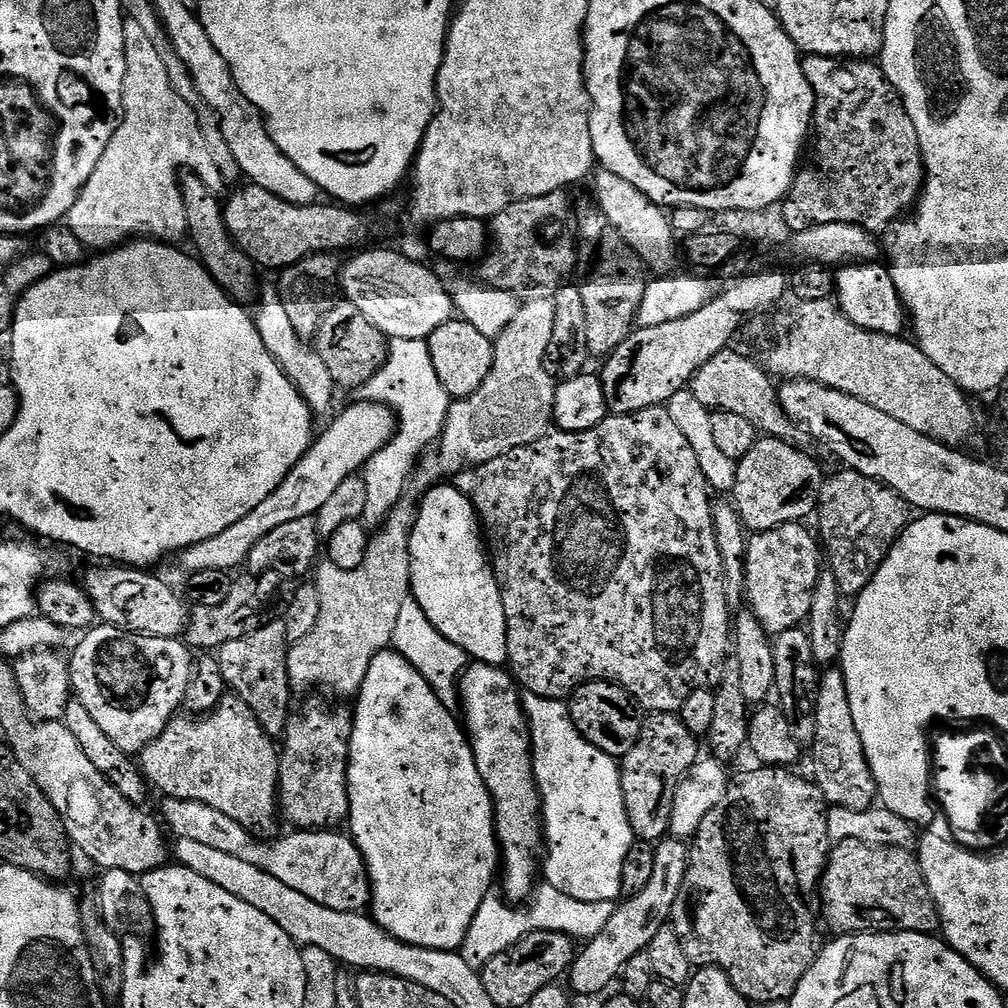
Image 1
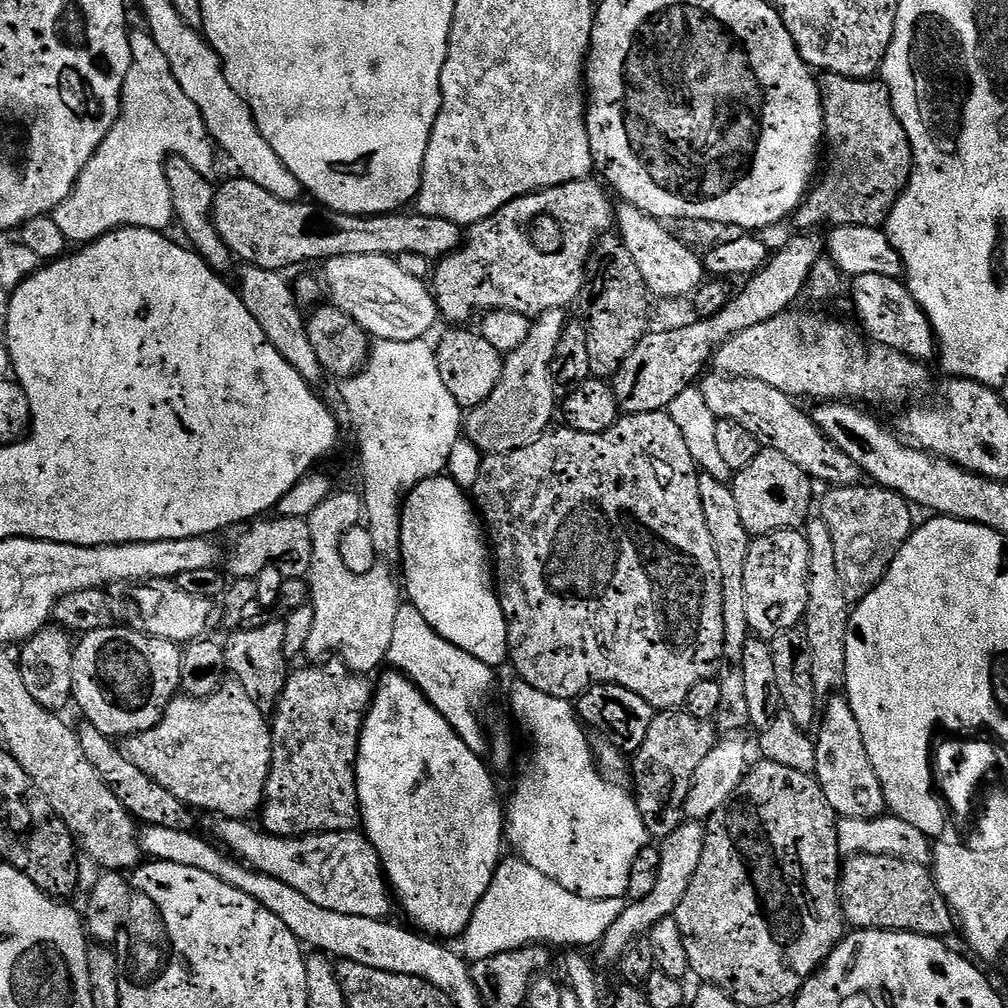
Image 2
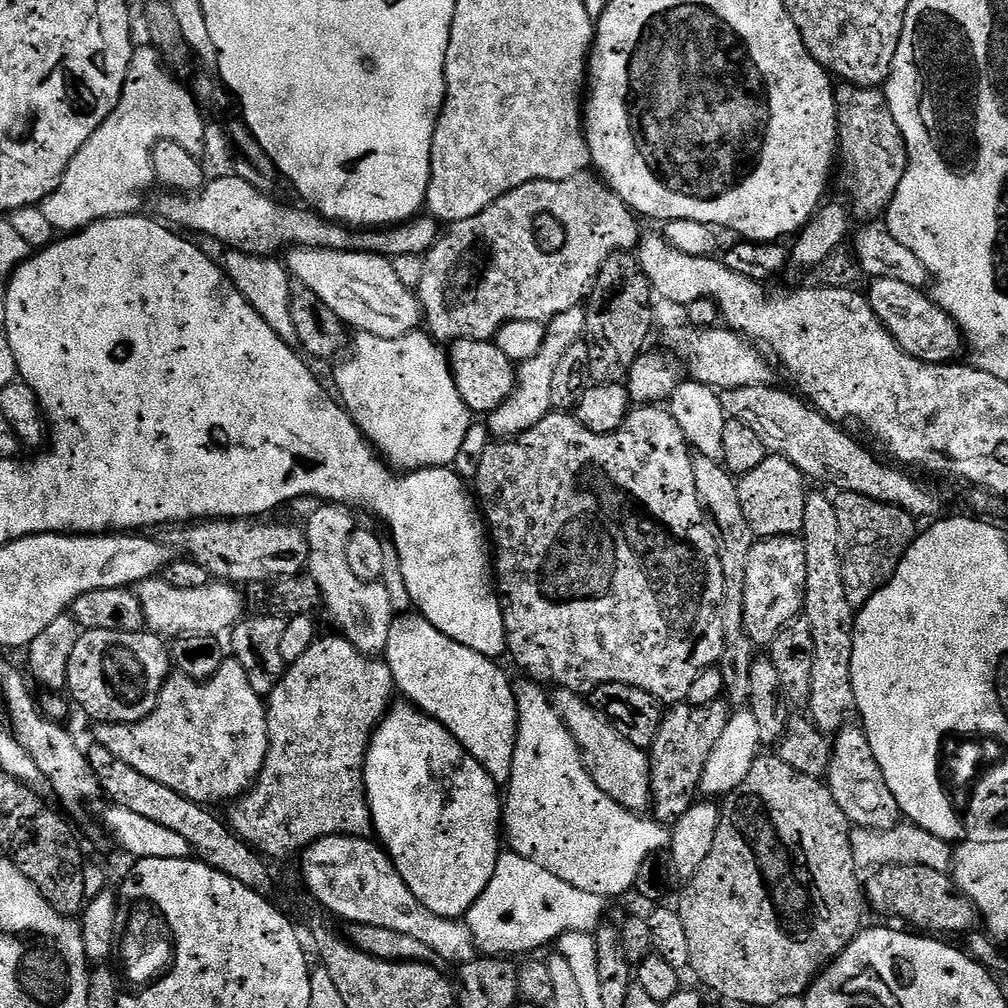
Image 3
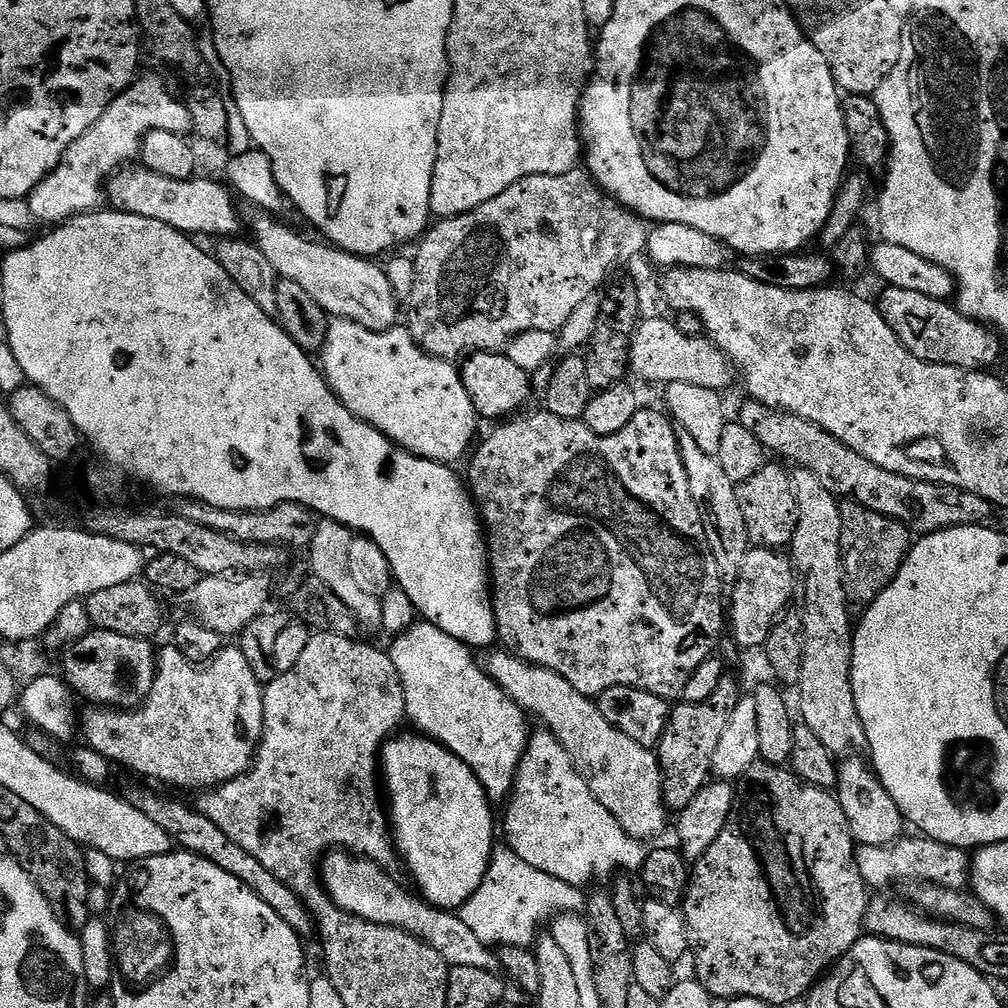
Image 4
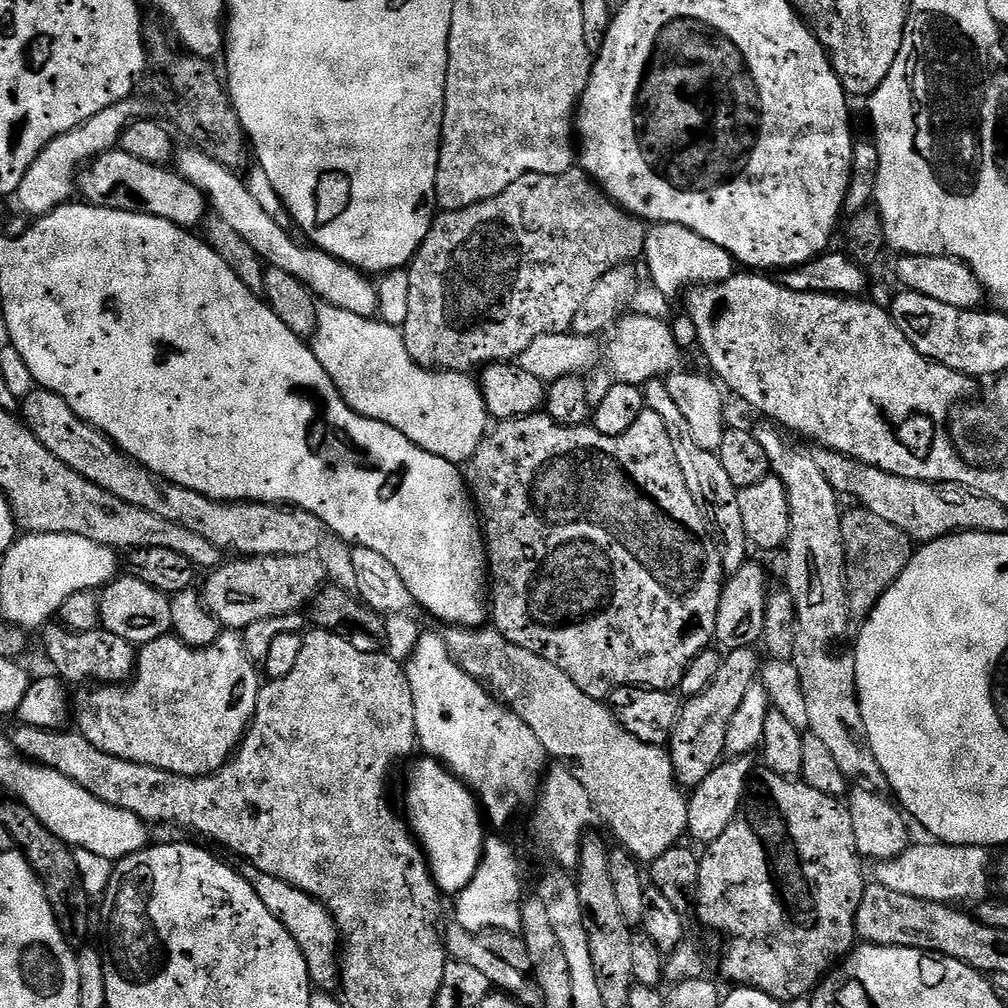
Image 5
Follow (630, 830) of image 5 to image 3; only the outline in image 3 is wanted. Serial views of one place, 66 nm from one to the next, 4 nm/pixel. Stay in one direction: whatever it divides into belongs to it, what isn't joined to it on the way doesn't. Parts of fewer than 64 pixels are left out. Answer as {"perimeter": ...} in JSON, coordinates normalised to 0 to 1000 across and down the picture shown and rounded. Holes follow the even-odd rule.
{"perimeter":[[[561,683],[551,688],[550,697],[562,716],[569,736],[575,742],[581,764],[589,776],[593,776],[593,784],[605,788],[609,796],[613,796],[626,806],[635,808],[644,801],[647,792],[645,780],[644,747],[640,743],[629,740],[587,702],[586,697],[576,688],[566,687]]]}

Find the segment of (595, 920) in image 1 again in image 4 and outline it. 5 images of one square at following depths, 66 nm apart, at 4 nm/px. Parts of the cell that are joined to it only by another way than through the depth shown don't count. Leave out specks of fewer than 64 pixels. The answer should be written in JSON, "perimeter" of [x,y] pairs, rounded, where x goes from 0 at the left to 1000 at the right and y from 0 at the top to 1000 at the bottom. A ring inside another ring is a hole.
{"perimeter":[[[503,839],[489,840],[486,859],[478,879],[470,883],[468,890],[454,903],[458,915],[470,923],[485,938],[514,938],[523,940],[531,938],[536,920],[547,918],[553,909],[560,906],[575,907],[580,904],[581,889],[576,882],[565,879],[538,863],[530,863],[526,855],[518,855],[514,847]]]}

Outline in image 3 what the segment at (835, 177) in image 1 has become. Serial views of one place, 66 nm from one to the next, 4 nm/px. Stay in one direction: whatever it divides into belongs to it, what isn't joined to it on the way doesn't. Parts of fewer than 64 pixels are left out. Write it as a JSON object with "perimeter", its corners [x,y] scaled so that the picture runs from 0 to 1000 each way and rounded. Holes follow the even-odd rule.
{"perimeter":[[[837,81],[828,88],[828,92],[829,128],[833,134],[831,140],[831,175],[833,171],[833,183],[837,186],[838,190],[836,193],[850,219],[865,220],[868,219],[865,218],[868,214],[876,215],[880,211],[883,200],[899,173],[901,146],[895,137],[895,129],[891,129],[891,121],[887,121],[887,113],[883,113],[881,99],[872,86],[855,87]]]}

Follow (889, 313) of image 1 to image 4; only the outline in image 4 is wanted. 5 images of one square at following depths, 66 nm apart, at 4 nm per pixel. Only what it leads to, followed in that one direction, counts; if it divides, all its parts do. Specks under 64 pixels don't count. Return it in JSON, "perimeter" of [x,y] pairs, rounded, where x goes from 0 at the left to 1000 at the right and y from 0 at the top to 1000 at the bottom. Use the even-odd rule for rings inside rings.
{"perimeter":[[[878,285],[876,289],[871,297],[875,315],[879,315],[883,327],[891,331],[895,343],[899,343],[907,355],[965,367],[983,366],[983,361],[991,355],[993,334],[983,324],[954,313],[941,299],[919,296],[919,292],[906,292],[904,288]]]}

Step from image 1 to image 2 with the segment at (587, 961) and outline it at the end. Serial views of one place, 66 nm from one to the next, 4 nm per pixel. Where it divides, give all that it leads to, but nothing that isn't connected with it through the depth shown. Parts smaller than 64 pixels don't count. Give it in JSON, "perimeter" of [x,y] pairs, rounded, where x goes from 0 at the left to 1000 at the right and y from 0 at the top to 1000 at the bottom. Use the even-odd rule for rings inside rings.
{"perimeter":[[[680,815],[673,819],[673,823],[669,823],[669,827],[654,834],[653,876],[649,878],[649,883],[645,883],[645,887],[641,887],[641,891],[626,894],[623,901],[617,903],[617,908],[609,914],[609,919],[601,923],[593,938],[597,955],[610,957],[631,932],[642,929],[653,915],[670,910],[677,890],[680,889],[681,882],[688,872],[688,866],[692,864],[692,854],[696,852],[698,823],[697,816]]]}

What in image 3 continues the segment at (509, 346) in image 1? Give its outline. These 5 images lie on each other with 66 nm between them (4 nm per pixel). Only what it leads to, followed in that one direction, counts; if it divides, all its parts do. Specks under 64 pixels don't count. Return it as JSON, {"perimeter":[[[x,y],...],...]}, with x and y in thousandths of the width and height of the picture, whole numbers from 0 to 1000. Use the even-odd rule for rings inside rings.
{"perimeter":[[[578,305],[566,306],[554,312],[543,322],[540,341],[534,347],[534,351],[530,351],[530,355],[525,357],[515,358],[512,365],[512,384],[505,391],[503,397],[486,413],[494,424],[500,425],[499,432],[501,434],[508,435],[534,423],[534,419],[538,419],[538,415],[542,415],[545,409],[549,408],[546,386],[550,371],[554,368],[554,358],[558,356],[558,351],[562,347],[565,347],[565,343],[576,340],[581,329],[582,315],[583,311]]]}

